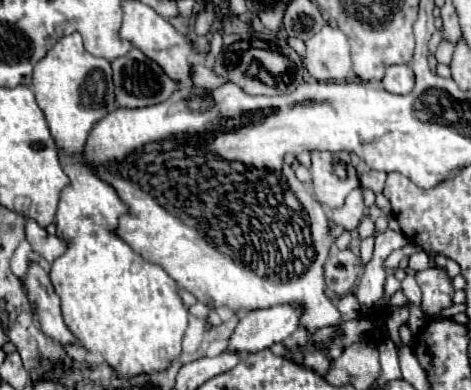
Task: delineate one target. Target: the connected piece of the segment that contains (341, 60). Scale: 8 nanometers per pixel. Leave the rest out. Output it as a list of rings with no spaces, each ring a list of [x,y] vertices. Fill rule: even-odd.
[[[325,24],[309,42],[305,52],[305,68],[315,80],[343,82],[351,76],[351,52],[345,34]]]

